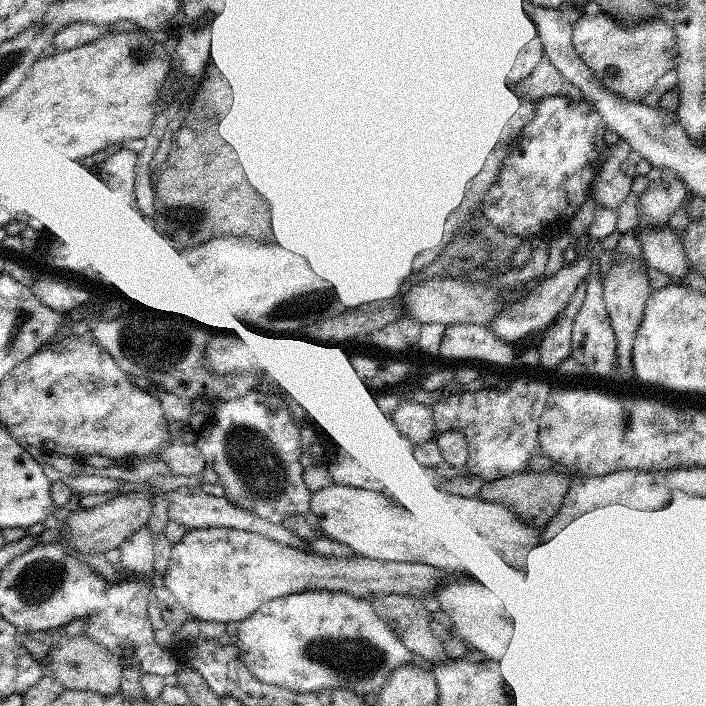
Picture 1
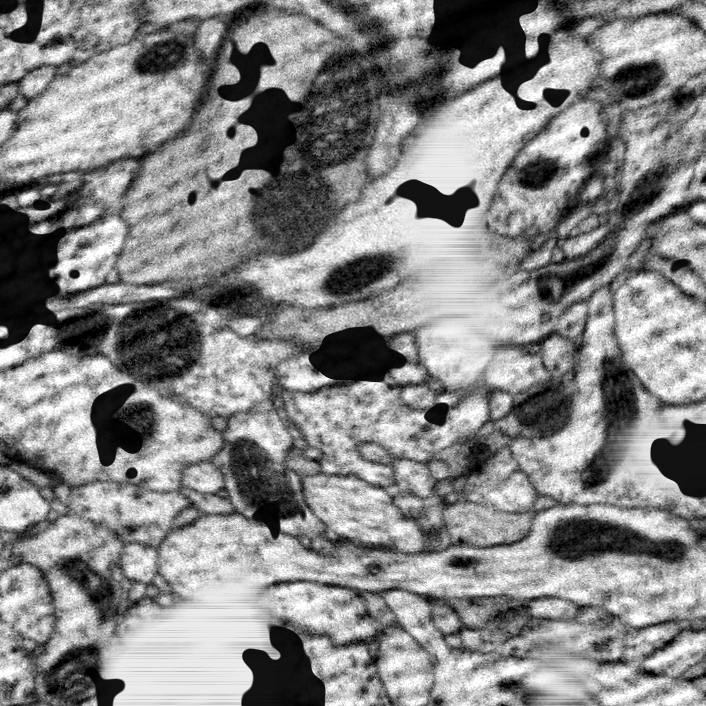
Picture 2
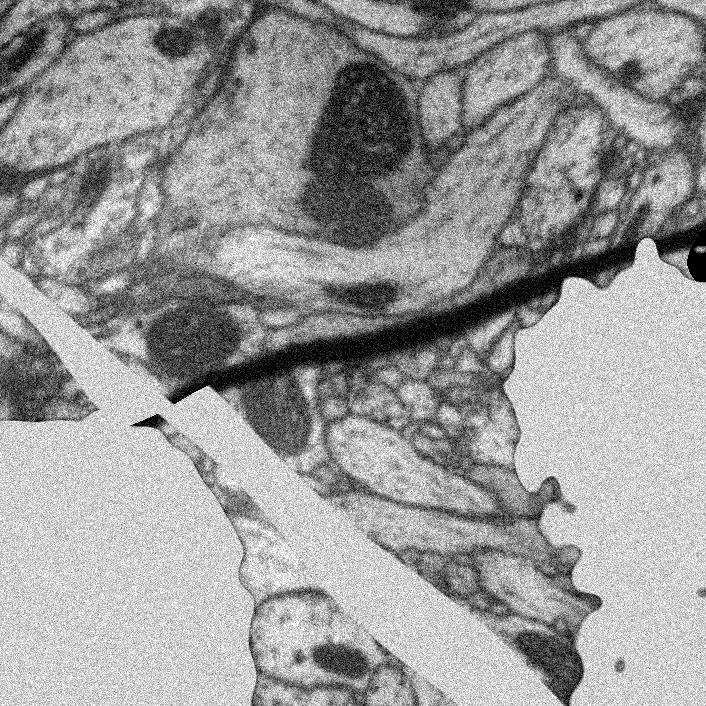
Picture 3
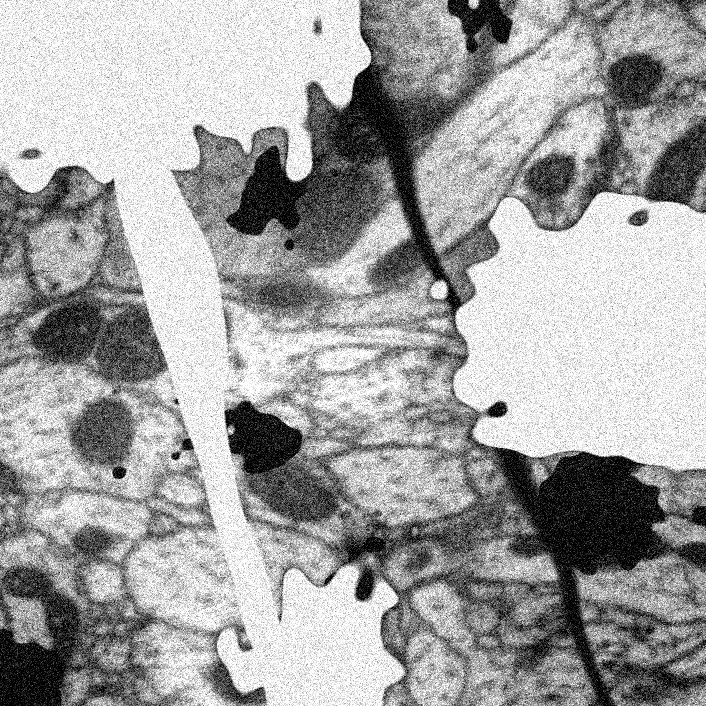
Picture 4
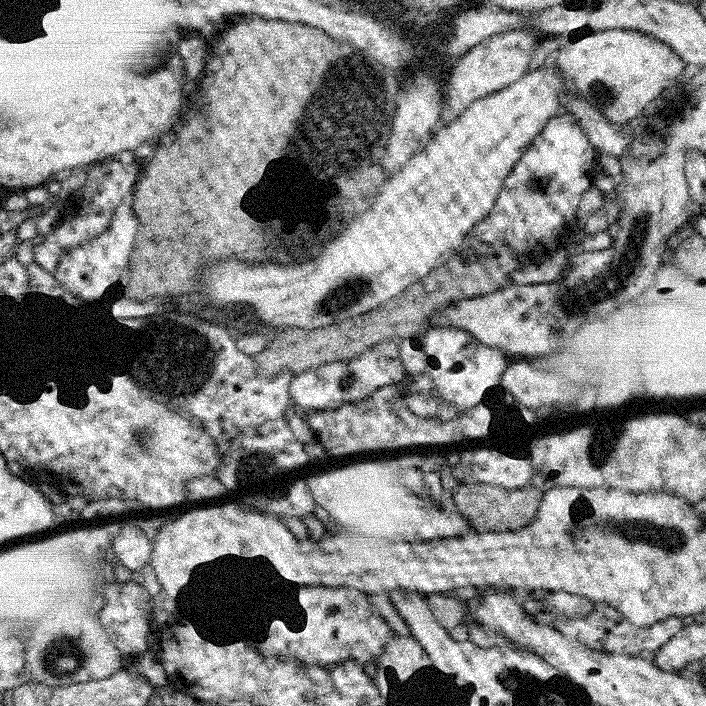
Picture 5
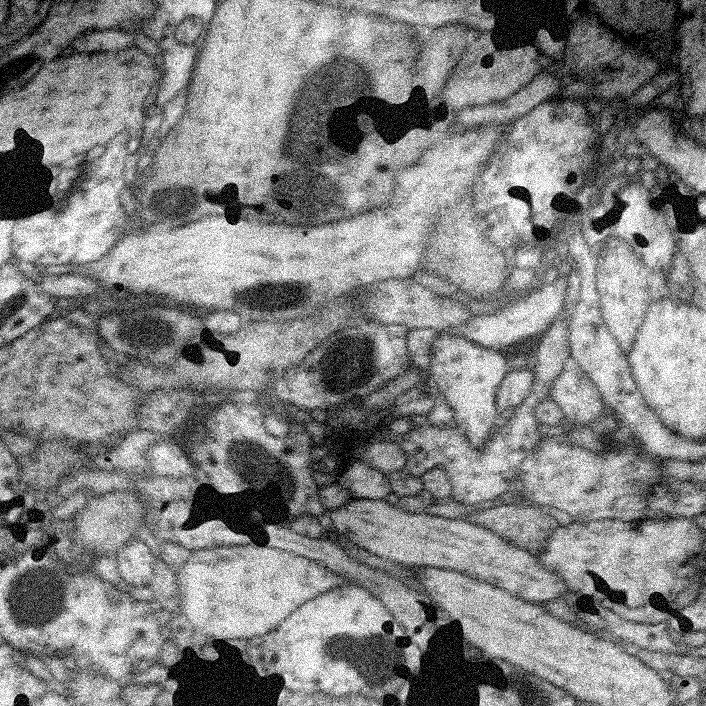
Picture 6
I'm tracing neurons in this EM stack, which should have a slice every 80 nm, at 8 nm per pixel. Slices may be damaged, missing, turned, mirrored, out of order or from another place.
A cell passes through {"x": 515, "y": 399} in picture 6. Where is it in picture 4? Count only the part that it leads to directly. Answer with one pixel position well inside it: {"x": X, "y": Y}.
{"x": 420, "y": 380}

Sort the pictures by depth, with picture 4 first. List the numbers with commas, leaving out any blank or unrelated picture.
4, 2, 5, 3, 1, 6

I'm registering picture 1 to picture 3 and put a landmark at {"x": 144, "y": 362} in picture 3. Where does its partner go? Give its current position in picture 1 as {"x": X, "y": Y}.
{"x": 110, "y": 354}

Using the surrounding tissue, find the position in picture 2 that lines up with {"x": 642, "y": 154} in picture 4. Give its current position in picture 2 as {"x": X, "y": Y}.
{"x": 638, "y": 149}

